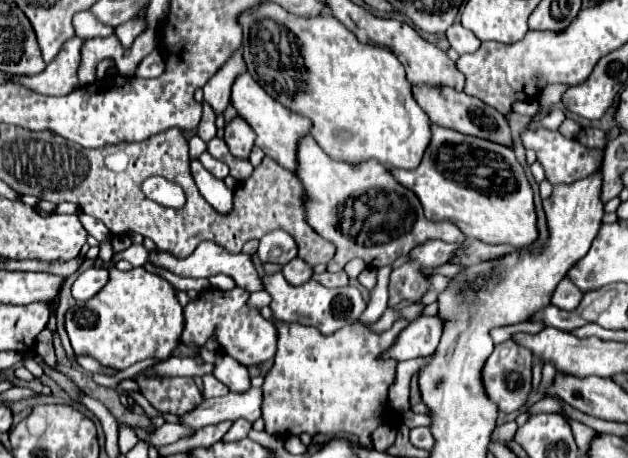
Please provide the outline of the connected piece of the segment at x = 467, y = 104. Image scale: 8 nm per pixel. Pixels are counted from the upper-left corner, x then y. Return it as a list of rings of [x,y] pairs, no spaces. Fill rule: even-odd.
[[[412,87],[412,93],[414,93],[418,105],[424,109],[424,113],[430,117],[430,121],[434,125],[442,125],[442,127],[454,129],[458,133],[488,139],[488,141],[514,149],[506,117],[502,117],[498,111],[494,111],[490,105],[482,103],[480,99],[474,99],[466,93],[450,91],[450,87]]]

